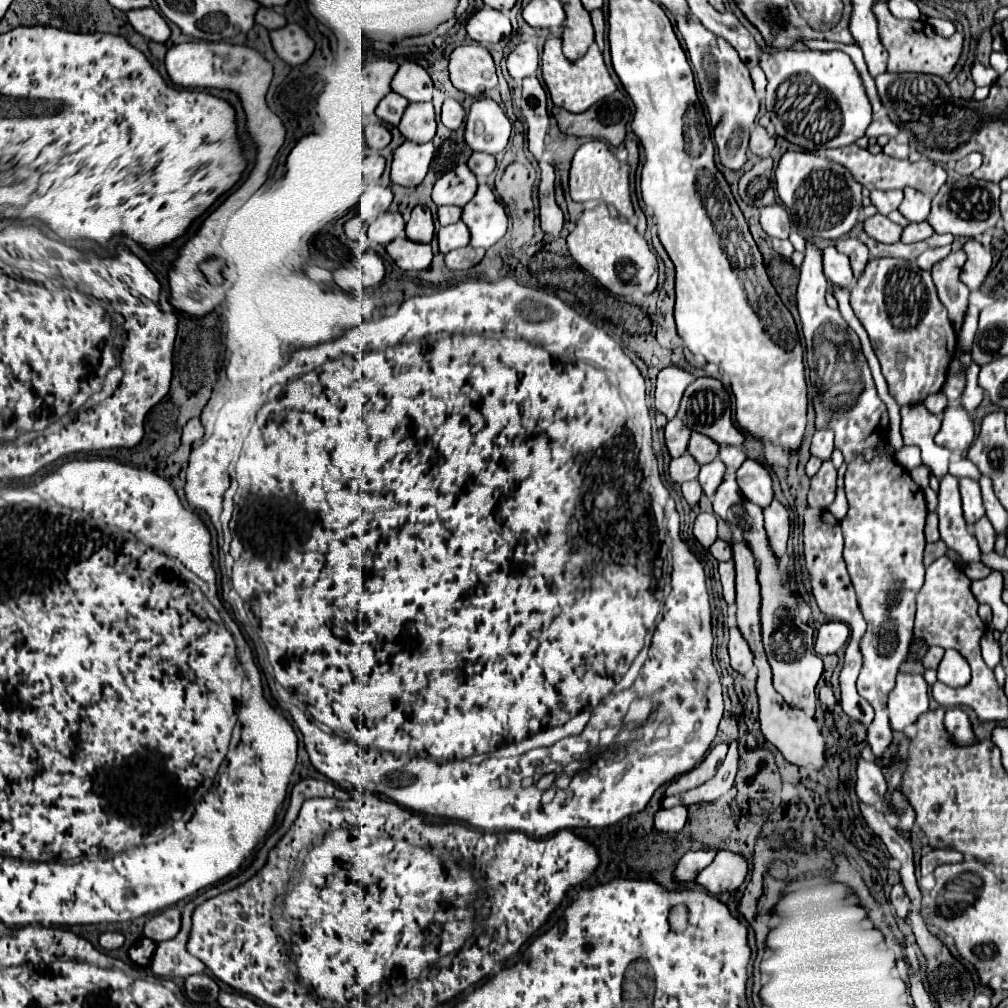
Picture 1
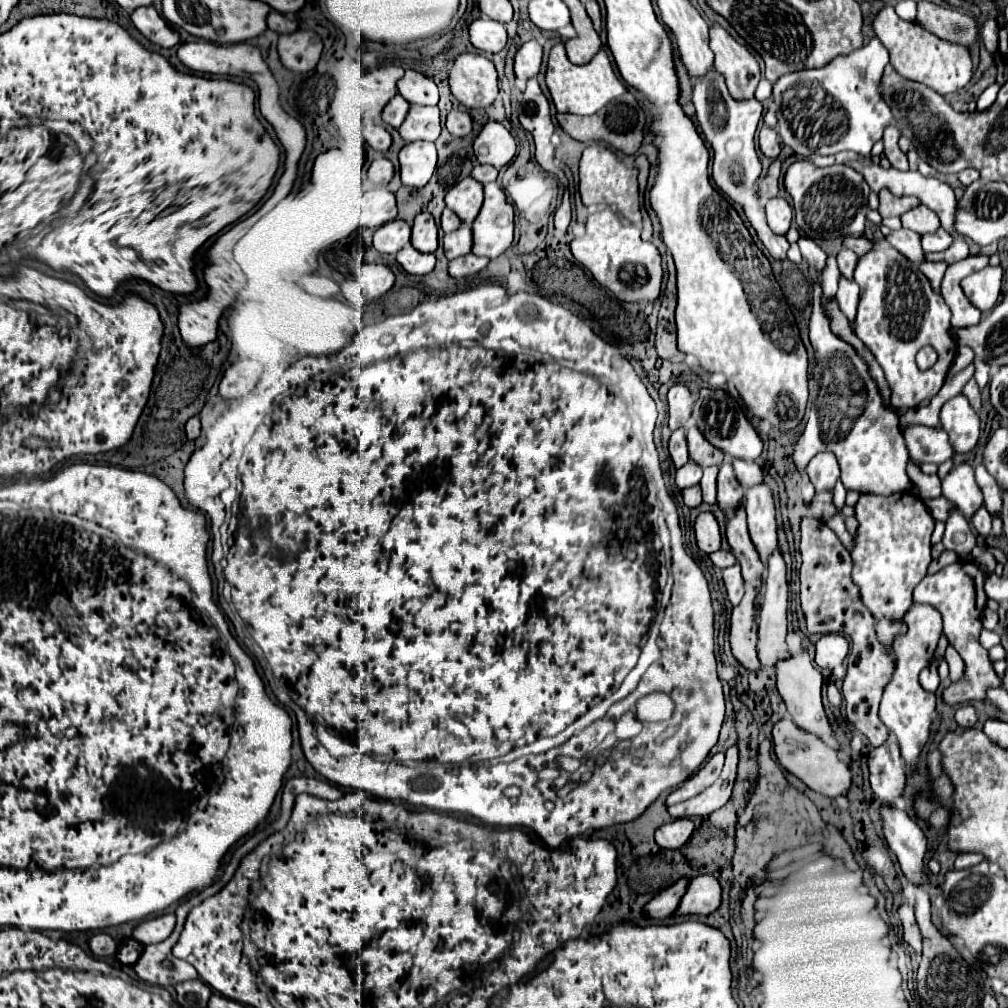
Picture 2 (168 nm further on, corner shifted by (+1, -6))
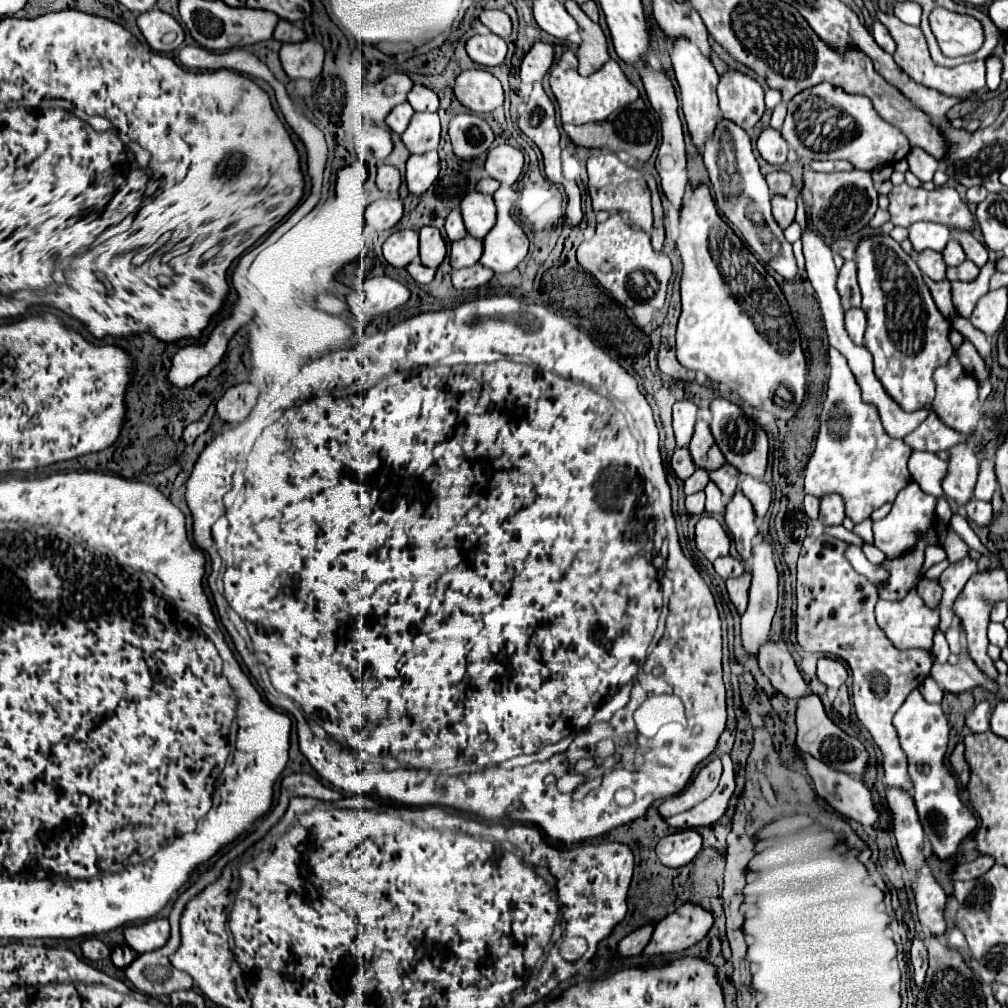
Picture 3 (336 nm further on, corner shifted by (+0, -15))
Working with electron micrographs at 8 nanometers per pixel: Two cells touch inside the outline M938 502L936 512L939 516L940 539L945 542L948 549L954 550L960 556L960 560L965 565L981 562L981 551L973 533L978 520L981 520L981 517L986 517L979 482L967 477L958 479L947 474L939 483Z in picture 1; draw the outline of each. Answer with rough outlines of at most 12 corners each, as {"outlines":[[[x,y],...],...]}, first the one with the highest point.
{"outlines":[[[945,475],[936,508],[940,539],[967,565],[981,562],[965,522],[959,479]],[[960,477],[968,529],[986,517],[979,482]]]}

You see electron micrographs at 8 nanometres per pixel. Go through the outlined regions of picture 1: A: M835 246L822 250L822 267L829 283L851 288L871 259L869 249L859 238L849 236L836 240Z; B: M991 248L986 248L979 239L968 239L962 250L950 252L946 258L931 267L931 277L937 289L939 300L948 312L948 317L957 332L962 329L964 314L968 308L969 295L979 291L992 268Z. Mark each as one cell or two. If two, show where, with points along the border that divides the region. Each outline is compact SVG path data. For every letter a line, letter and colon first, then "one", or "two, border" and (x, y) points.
A: two, border (835, 246), (838, 251), (844, 253), (849, 259), (854, 281)
B: two, border (962, 250), (965, 254), (965, 260), (959, 272), (959, 278), (971, 292)

